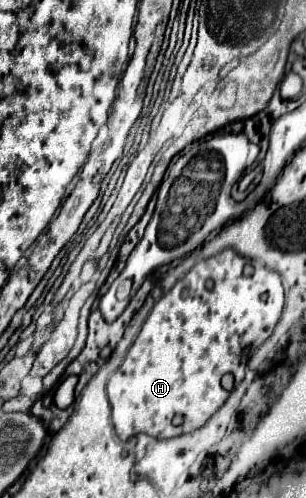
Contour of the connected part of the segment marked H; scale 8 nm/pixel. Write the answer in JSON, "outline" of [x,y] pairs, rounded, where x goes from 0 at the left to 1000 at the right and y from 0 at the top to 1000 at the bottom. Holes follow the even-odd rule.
{"outline":[[[729,502],[729,506],[716,506],[709,514],[690,514],[690,518],[676,518],[676,522],[650,522],[650,526],[611,546],[611,554],[592,558],[592,562],[585,562],[546,590],[533,590],[533,598],[500,614],[500,622],[493,622],[480,647],[467,651],[467,659],[461,659],[461,667],[454,667],[454,675],[448,675],[448,683],[441,683],[441,691],[422,699],[415,719],[402,723],[395,739],[363,755],[363,763],[356,763],[356,771],[350,771],[350,791],[356,791],[363,819],[369,819],[369,851],[376,851],[382,876],[389,876],[402,888],[422,884],[428,876],[448,876],[448,871],[480,871],[480,876],[500,876],[500,880],[565,880],[565,876],[585,876],[585,871],[631,867],[631,863],[657,859],[657,855],[729,815],[729,807],[735,807],[742,795],[748,795],[748,787],[722,779],[722,755],[729,755],[729,751],[761,751],[761,755],[768,755],[768,767],[788,767],[788,763],[794,763],[794,755],[801,755],[801,731],[794,731],[788,715],[794,715],[801,699],[820,695],[820,703],[827,703],[827,699],[840,699],[846,691],[859,691],[859,687],[886,675],[892,659],[905,655],[905,647],[912,647],[912,639],[918,639],[918,622],[925,622],[925,570],[918,570],[918,554],[912,554],[899,542],[866,538],[853,526],[820,526],[820,522],[794,518],[794,514],[781,514],[768,502]],[[801,530],[820,530],[820,534],[827,534],[827,550],[820,550],[820,554],[801,554],[801,550],[794,550]],[[572,831],[598,831],[598,835],[605,835],[605,851],[598,851],[598,855],[565,855],[565,851],[559,851],[559,843],[565,843]]]}

